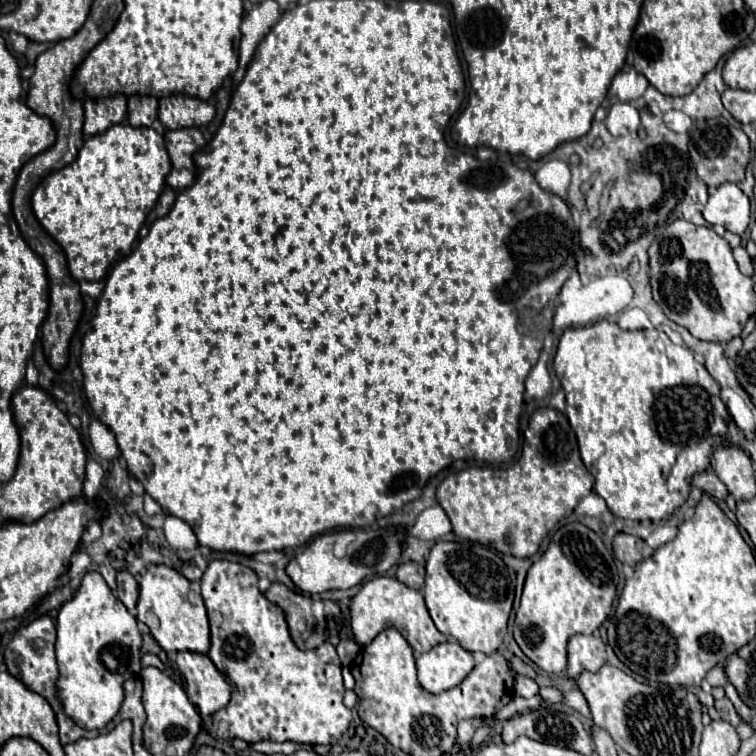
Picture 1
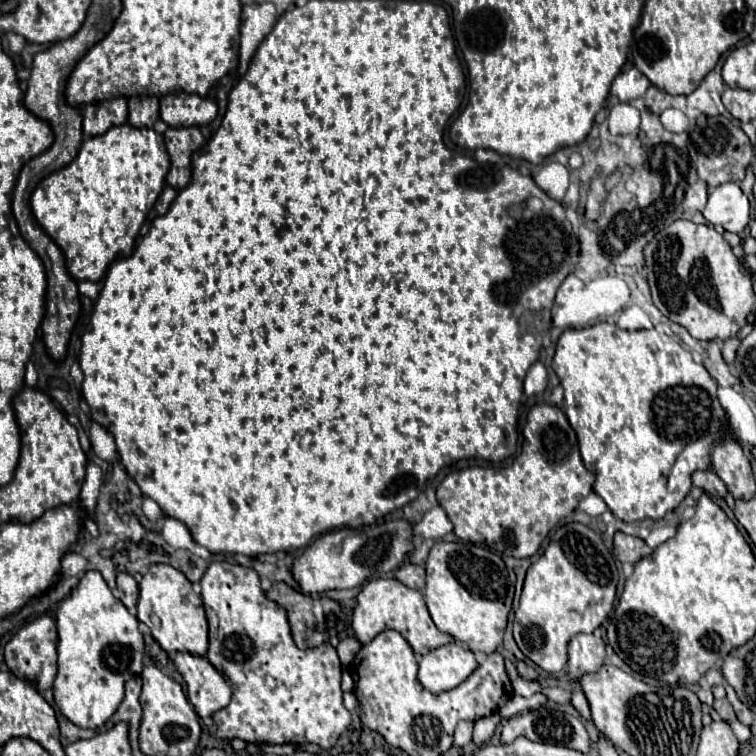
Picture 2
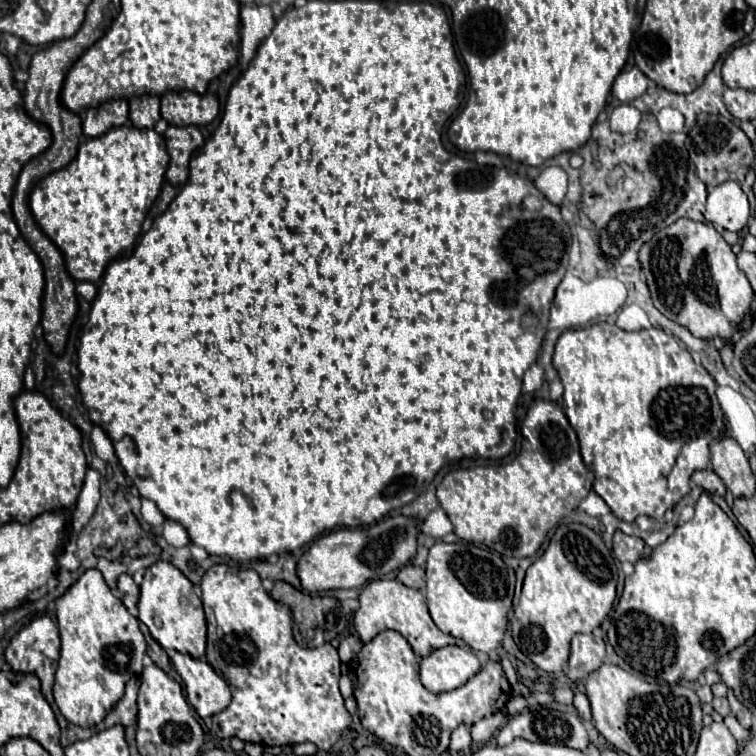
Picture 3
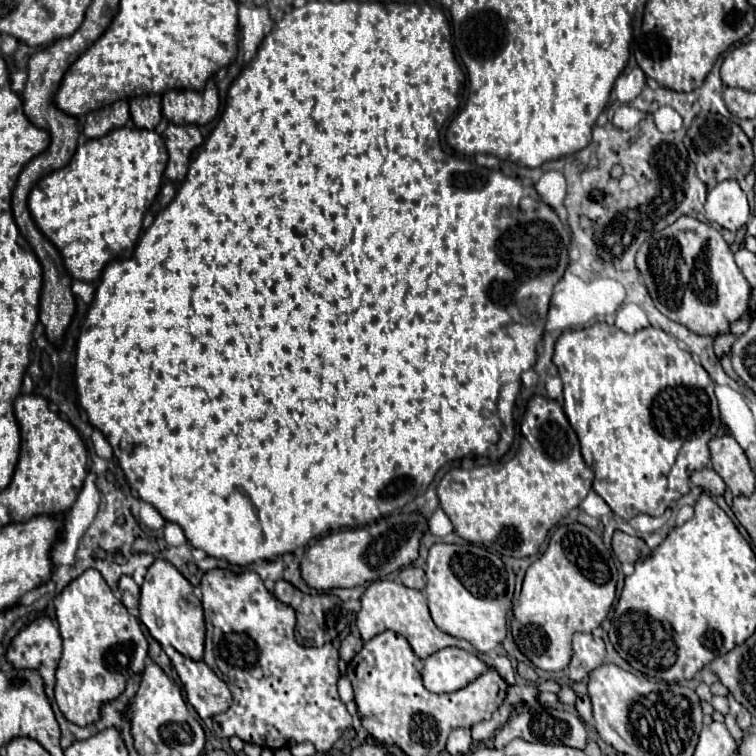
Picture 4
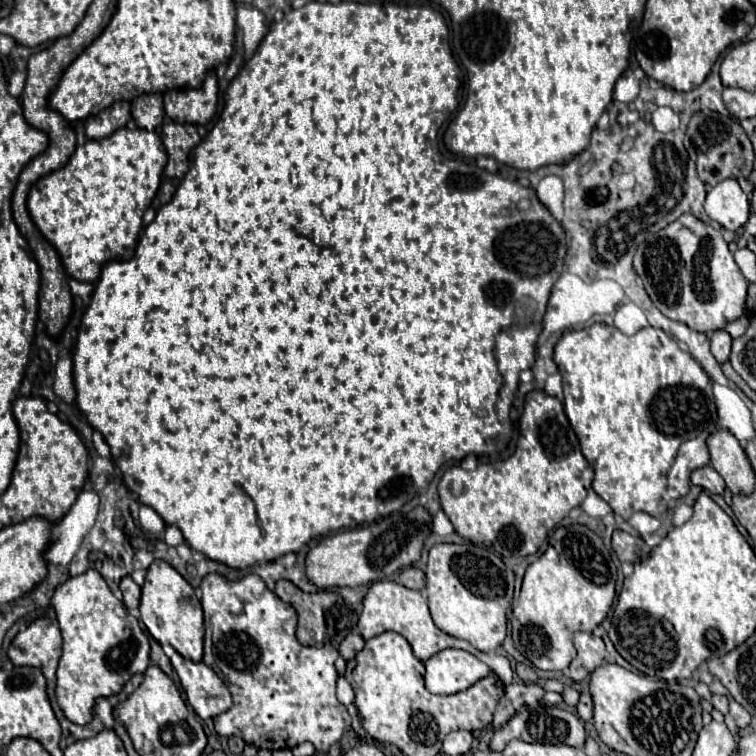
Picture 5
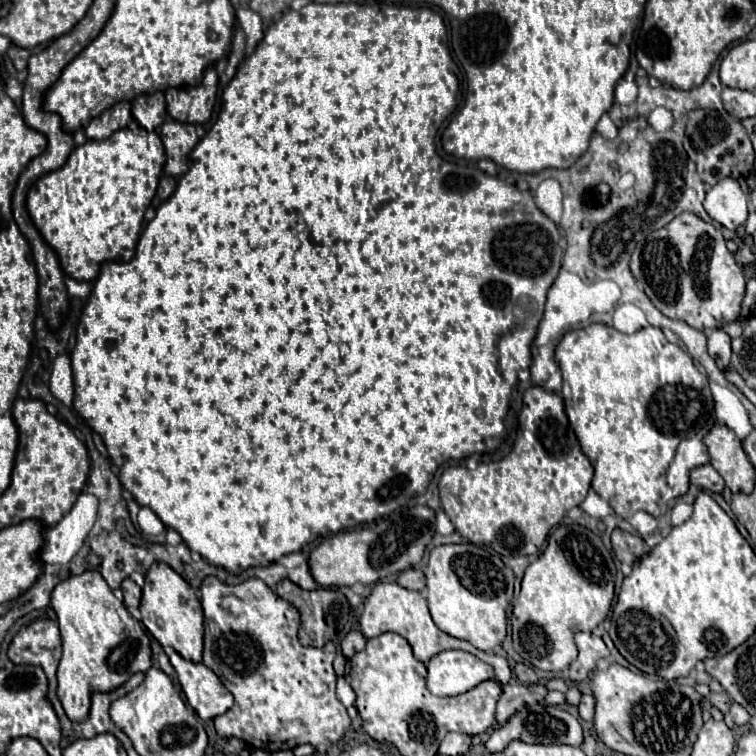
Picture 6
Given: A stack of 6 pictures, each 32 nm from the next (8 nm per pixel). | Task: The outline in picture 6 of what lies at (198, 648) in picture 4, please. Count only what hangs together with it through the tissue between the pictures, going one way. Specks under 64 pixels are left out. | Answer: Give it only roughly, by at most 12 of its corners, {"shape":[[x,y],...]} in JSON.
{"shape":[[154,562],[142,588],[142,624],[182,658],[202,662],[196,592]]}

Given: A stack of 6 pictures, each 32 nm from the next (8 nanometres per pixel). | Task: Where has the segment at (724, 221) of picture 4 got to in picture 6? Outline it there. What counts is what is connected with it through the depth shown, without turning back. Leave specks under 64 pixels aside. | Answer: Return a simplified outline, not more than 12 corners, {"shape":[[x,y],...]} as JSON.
{"shape":[[732,178],[706,192],[712,220],[736,230],[748,218],[748,198]]}

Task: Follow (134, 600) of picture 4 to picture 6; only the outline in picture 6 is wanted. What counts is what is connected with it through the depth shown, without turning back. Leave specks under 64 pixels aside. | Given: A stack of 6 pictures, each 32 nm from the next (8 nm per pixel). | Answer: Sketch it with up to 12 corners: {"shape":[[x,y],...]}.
{"shape":[[126,578],[120,588],[124,604],[134,618],[140,618],[140,586]]}

